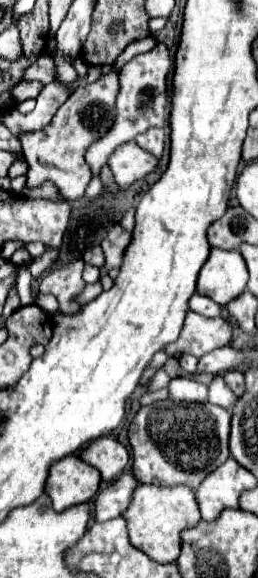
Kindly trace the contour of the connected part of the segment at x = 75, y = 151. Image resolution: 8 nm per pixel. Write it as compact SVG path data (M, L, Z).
M110 71L108 75L102 75L96 83L90 85L78 85L76 91L70 95L68 103L60 107L60 111L54 115L52 123L44 127L42 131L34 133L20 133L20 143L24 145L24 157L28 161L28 189L36 189L46 181L52 181L64 199L80 199L92 179L92 171L88 171L88 163L84 163L84 151L88 149L88 143L100 139L108 127L112 127L114 119L114 99L118 95L118 73Z

